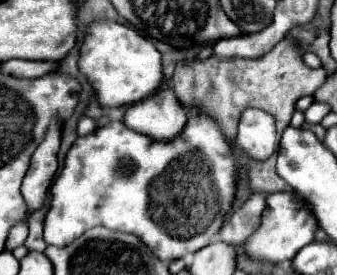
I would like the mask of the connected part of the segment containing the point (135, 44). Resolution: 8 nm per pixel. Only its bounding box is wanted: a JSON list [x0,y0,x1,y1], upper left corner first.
[78,18,164,108]

